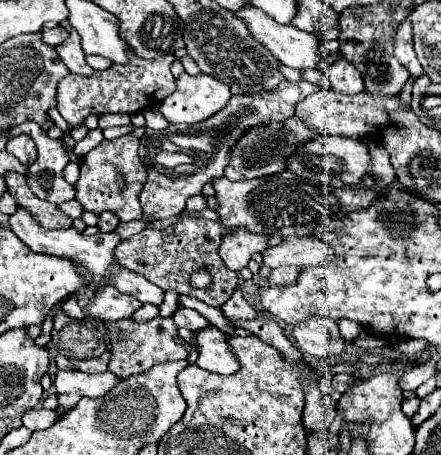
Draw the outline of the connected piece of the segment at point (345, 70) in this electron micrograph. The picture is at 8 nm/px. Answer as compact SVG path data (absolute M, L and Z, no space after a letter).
M344 57L338 59L330 71L328 71L332 89L342 93L342 95L360 95L364 91L364 81L362 75L356 71L356 67L352 67L352 63L348 63Z

